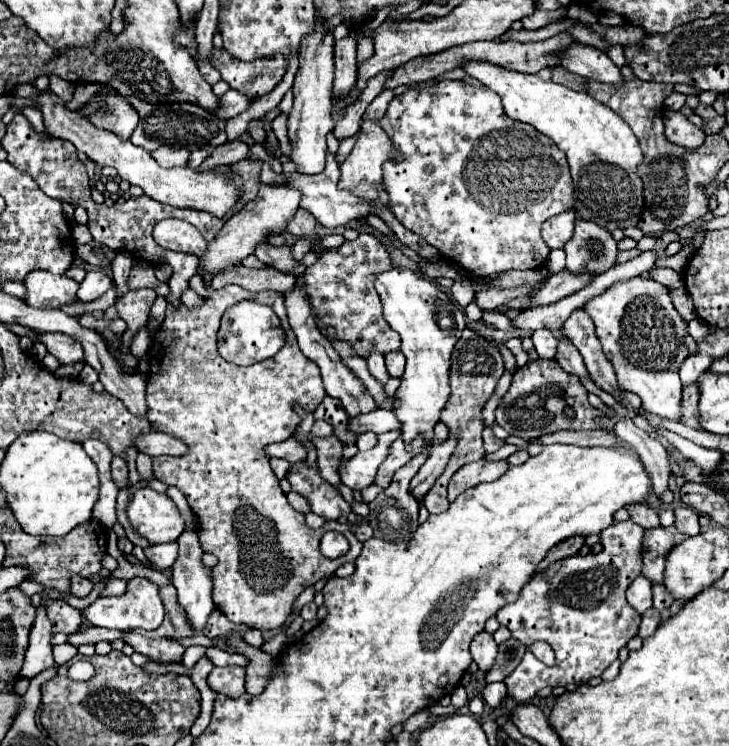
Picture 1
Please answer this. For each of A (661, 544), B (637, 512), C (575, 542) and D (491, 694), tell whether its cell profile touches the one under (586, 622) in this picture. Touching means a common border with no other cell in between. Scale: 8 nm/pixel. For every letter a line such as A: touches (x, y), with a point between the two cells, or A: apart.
A: touches (641, 552)
B: touches (636, 523)
C: touches (556, 561)
D: touches (506, 688)

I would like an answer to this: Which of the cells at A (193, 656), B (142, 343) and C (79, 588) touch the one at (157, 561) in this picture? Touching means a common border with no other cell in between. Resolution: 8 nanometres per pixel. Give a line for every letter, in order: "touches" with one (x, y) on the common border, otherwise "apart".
A: apart
B: apart
C: apart

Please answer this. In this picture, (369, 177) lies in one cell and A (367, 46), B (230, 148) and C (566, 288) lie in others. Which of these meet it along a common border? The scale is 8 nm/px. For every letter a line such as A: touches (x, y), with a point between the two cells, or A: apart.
A: apart
B: apart
C: apart

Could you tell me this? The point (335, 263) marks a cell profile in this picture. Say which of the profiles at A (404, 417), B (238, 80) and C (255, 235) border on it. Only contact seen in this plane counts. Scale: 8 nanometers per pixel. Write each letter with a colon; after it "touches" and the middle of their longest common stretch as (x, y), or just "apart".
A: touches (382, 307)
B: apart
C: apart

